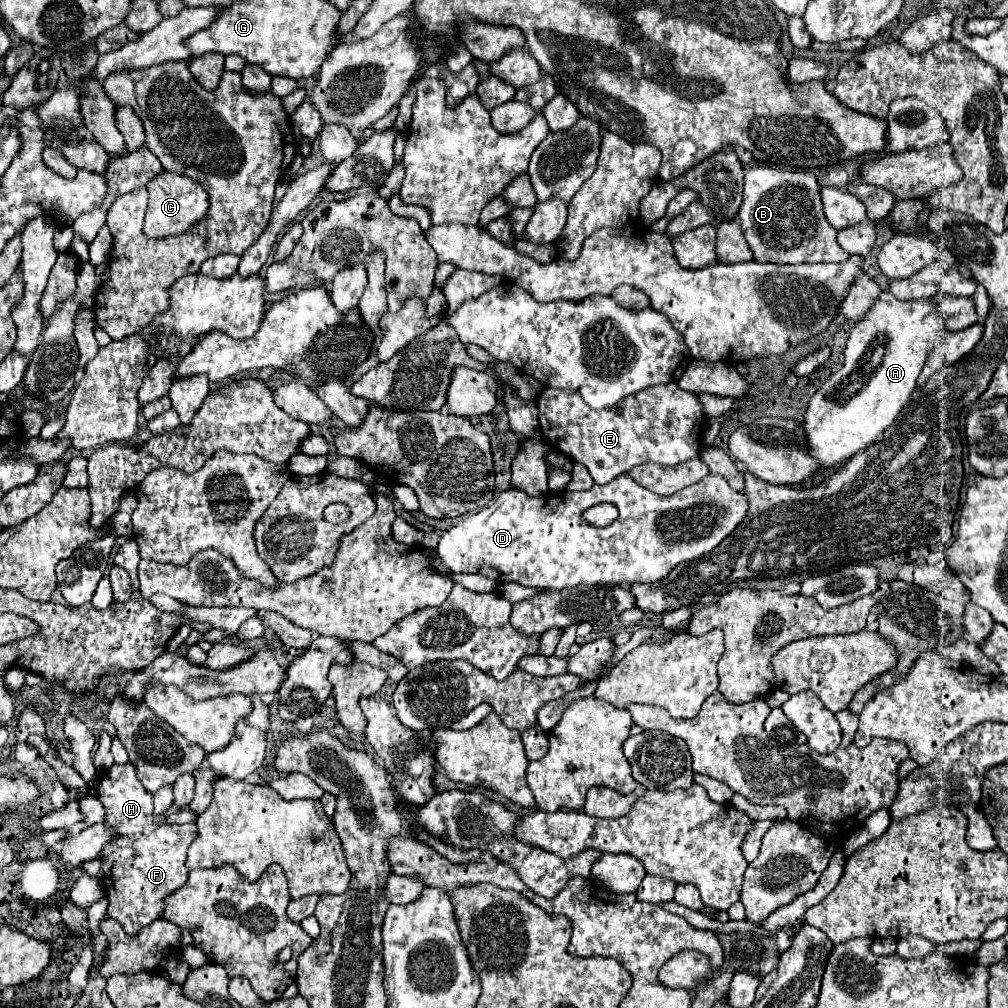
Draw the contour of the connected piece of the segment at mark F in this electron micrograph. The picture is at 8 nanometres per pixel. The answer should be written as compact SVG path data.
M160 825L148 835L140 835L140 839L120 845L114 853L102 857L100 883L110 899L108 917L116 919L128 935L134 935L142 927L160 919L164 911L164 899L186 883L186 851L196 837L196 825Z

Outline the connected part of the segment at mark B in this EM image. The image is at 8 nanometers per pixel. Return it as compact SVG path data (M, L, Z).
M752 167L744 175L744 201L738 211L742 233L756 263L844 263L850 255L838 247L836 229L824 217L820 185L808 171Z

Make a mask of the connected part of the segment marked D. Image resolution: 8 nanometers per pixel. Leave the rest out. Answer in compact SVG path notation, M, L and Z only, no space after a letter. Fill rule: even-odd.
M628 473L618 475L608 485L594 485L590 491L562 491L558 495L530 497L520 489L510 489L498 495L498 499L482 511L466 517L438 541L438 557L454 573L480 573L494 577L496 581L514 581L526 587L540 589L566 589L580 583L588 585L632 585L632 583L658 583L678 563L698 559L718 547L746 517L748 497L734 491L722 475L708 475L702 481L686 487L670 497L660 497L640 487ZM600 503L612 503L618 507L620 517L608 527L586 525L582 513Z

